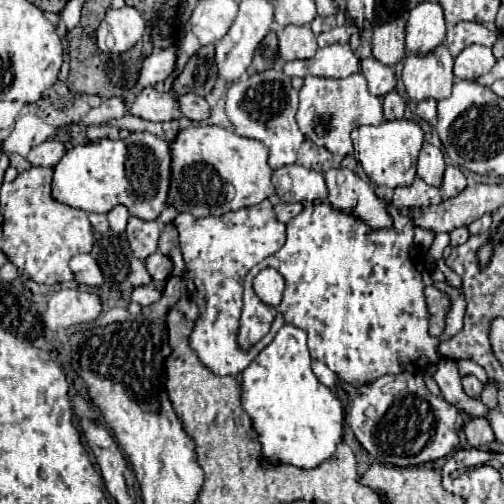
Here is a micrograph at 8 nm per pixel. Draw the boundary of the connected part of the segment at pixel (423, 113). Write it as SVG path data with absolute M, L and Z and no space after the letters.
M425 99L417 105L417 115L425 119L427 123L435 125L437 123L437 101L435 99Z

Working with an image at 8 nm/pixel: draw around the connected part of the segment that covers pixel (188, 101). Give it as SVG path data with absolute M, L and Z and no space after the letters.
M191 93L181 95L179 97L179 109L181 109L183 117L187 117L191 121L201 121L201 119L209 117L209 105L199 95L191 95Z

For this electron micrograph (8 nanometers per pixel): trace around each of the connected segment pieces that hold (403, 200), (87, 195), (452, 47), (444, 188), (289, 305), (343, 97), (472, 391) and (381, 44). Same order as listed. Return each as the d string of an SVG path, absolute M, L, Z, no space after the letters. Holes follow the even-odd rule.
M417 177L411 185L407 187L397 187L393 193L391 203L397 209L409 209L409 207L427 207L427 205L437 205L441 203L441 195L437 187L427 185L421 177Z
M131 133L125 139L99 139L69 149L55 165L53 173L53 197L59 203L83 209L87 213L109 213L117 205L125 205L131 215L153 221L167 209L167 191L171 183L171 145L151 133Z
M461 21L447 31L447 47L451 55L459 55L467 45L479 44L493 47L497 43L497 33L489 31L481 23L475 21Z
M449 165L445 169L443 183L440 187L443 198L455 197L457 193L461 193L465 189L465 185L467 183L465 183L465 175L461 173L461 169L455 165Z
M304 203L303 211L287 223L285 245L277 253L269 255L259 265L255 265L245 277L243 313L241 313L239 333L237 333L239 347L243 351L249 351L269 331L273 317L281 313L287 323L297 325L307 331L311 357L317 361L323 361L343 383L359 387L363 383L379 379L381 375L389 375L389 373L391 375L397 375L397 373L417 375L417 373L423 373L429 365L435 365L441 359L439 343L451 339L463 329L465 299L461 291L449 287L445 281L435 283L435 287L441 289L449 297L451 307L445 315L445 329L441 337L431 337L429 335L429 309L425 303L423 289L425 285L433 285L433 281L429 277L421 251L413 243L411 219L401 215L391 203L387 203L387 209L391 211L395 225L391 229L381 229L381 231L371 233L371 229L363 221L331 209L329 203L314 203L313 205ZM265 267L277 269L285 279L283 301L277 307L263 303L251 287L253 277Z
M361 73L349 75L345 79L329 79L329 77L305 77L305 83L299 91L299 109L297 109L297 125L301 133L311 139L315 145L329 149L333 155L353 155L351 131L361 125L379 125L385 121L383 103L379 97L367 91L367 79Z
M463 377L463 391L469 395L469 397L479 397L481 391L483 391L483 383L477 379L477 377Z
M405 17L379 25L371 33L373 57L383 65L395 65L405 55Z

